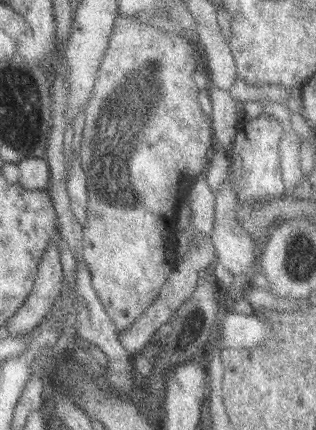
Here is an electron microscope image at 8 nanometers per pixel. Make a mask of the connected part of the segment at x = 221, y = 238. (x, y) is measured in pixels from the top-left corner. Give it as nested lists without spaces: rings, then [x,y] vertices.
[[[231,169],[227,170],[227,176],[222,181],[222,185],[218,192],[214,192],[213,206],[213,229],[212,244],[215,251],[215,262],[220,263],[228,273],[232,276],[247,275],[251,270],[250,267],[256,263],[253,257],[254,241],[250,234],[241,226],[239,219],[236,218],[236,198],[231,184]]]

